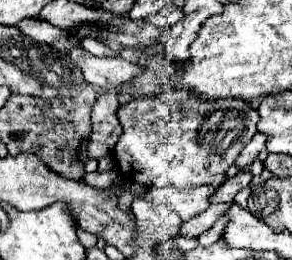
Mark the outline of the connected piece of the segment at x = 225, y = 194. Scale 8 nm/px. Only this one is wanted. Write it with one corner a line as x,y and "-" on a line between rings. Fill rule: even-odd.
239,171
237,175
229,177
229,179
213,193
213,197
209,197
209,201
211,201
211,203
231,203
233,197
237,195
237,191
241,191
243,187
249,185
251,177
253,177
253,175
251,175
249,171

